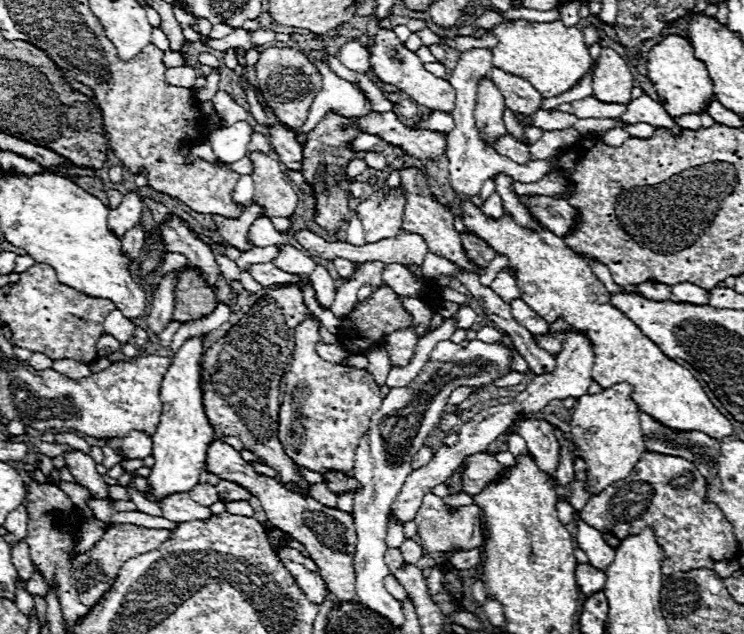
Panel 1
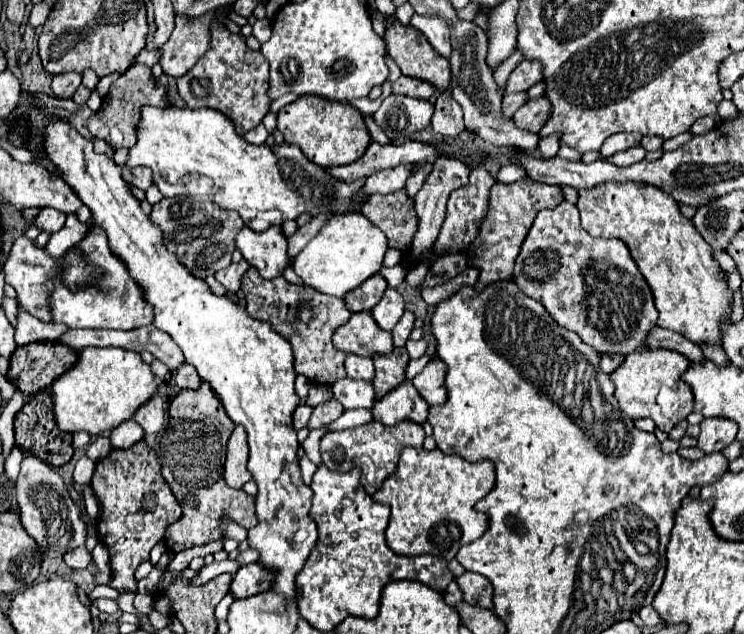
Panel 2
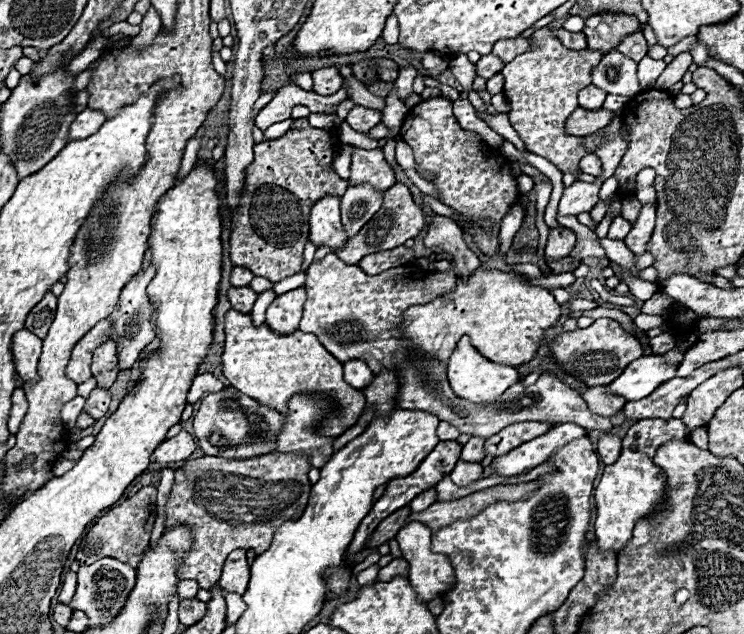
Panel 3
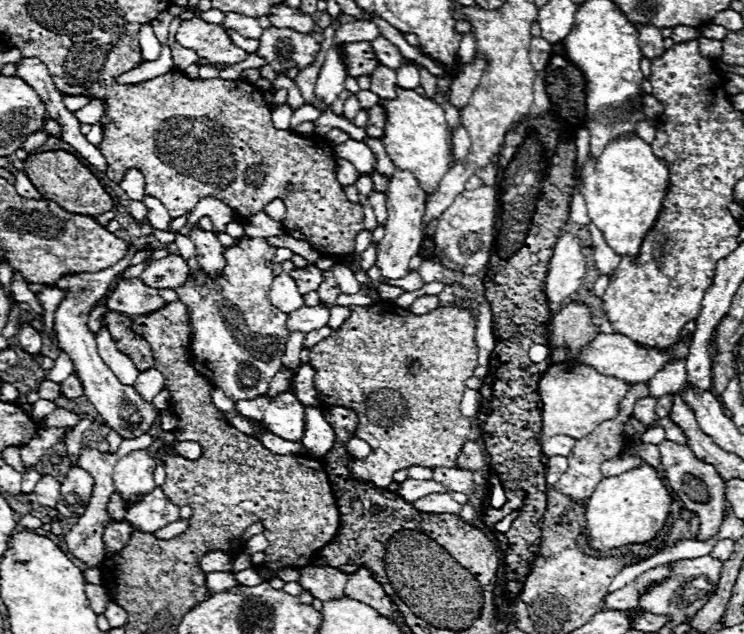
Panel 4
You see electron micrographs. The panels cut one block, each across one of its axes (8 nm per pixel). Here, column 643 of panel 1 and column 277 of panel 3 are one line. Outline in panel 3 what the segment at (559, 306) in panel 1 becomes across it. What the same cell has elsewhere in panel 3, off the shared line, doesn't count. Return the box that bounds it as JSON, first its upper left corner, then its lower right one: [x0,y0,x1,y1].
[224,308,364,436]

